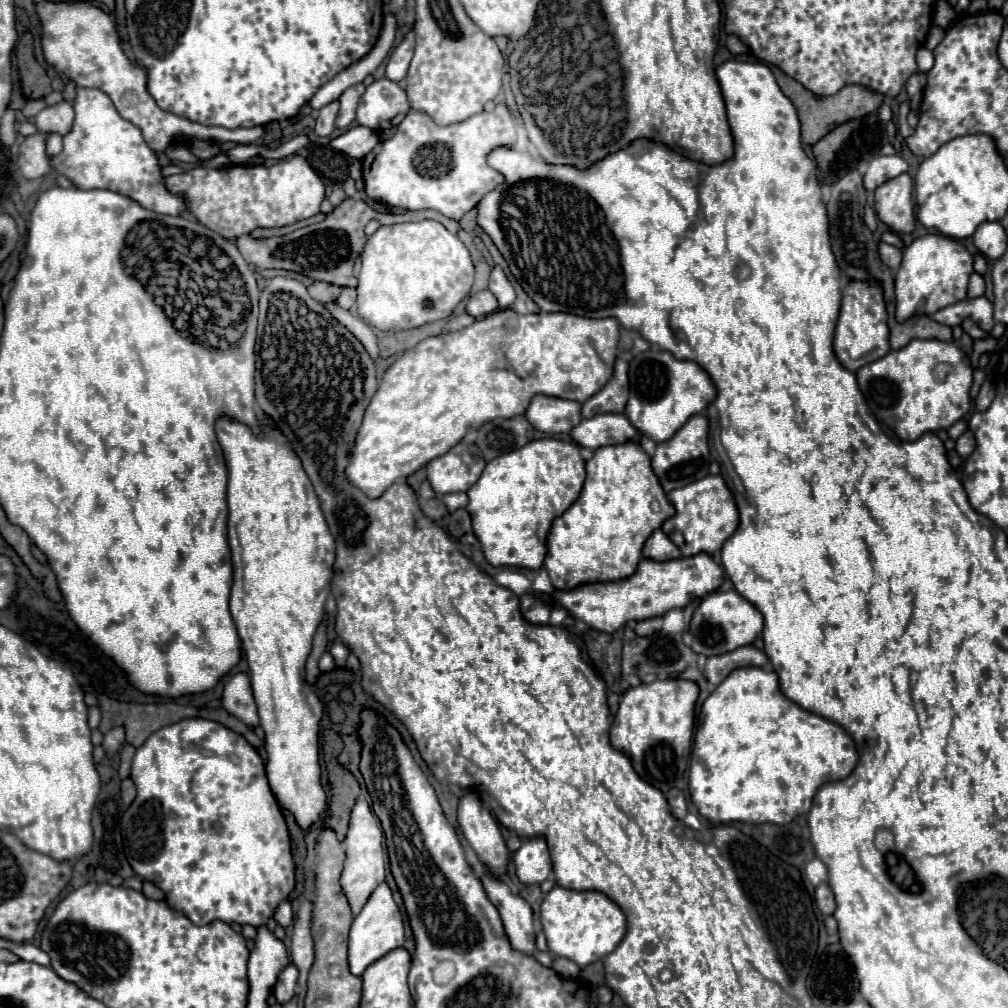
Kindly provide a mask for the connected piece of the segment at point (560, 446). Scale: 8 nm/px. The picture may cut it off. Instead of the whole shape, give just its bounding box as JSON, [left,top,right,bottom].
[466,438,586,570]

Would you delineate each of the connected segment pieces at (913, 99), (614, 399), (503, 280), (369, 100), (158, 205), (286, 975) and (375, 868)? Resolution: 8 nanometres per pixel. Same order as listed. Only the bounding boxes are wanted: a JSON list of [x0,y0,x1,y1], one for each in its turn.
[[906,72,926,112],[582,358,630,418],[488,266,516,308],[356,80,410,130],[52,88,186,216],[274,964,298,1004],[340,798,388,916]]

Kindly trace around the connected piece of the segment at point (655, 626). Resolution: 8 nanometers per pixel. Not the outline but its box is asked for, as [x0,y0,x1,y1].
[636,618,662,636]

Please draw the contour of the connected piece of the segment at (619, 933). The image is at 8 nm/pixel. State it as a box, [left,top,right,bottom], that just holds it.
[542,886,626,966]

